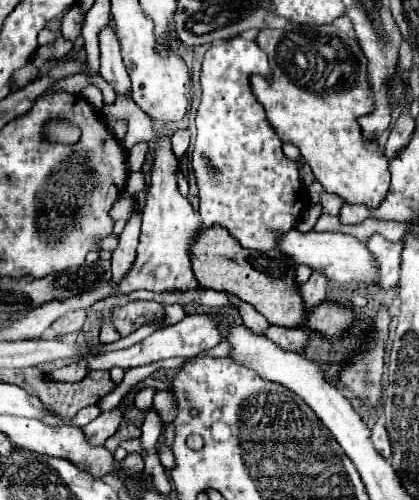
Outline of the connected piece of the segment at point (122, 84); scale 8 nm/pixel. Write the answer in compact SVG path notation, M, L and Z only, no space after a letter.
M105 25L99 31L99 45L101 45L101 69L99 73L103 75L105 81L109 81L115 89L115 93L131 95L131 81L125 71L121 51L119 51L119 39L111 25Z

